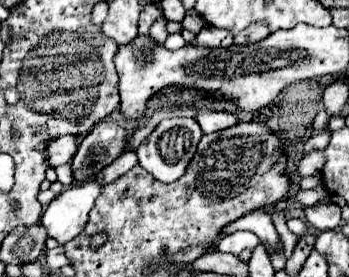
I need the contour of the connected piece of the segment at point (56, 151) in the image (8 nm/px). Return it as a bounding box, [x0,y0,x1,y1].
[45,135,77,167]

